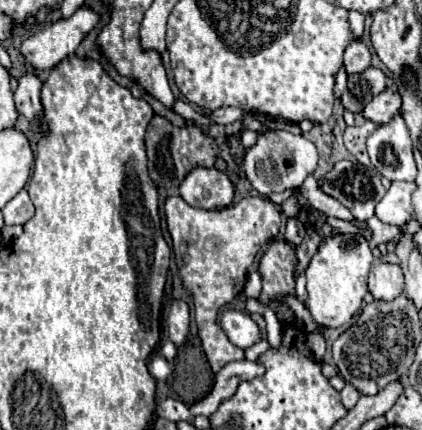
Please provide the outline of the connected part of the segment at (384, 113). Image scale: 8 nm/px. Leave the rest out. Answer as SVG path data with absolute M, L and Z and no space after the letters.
M392 84L384 92L374 96L374 100L364 108L362 116L366 116L368 120L372 120L374 124L380 126L380 124L388 124L388 120L392 120L392 116L398 116L400 108L402 108L400 92L398 92L396 84Z

